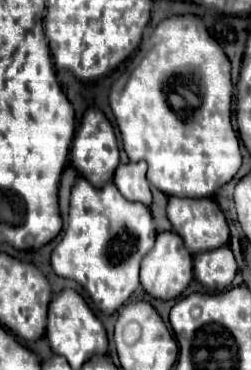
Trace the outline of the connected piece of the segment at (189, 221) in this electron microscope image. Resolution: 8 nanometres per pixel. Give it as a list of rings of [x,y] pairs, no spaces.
[[[171,196],[169,204],[167,204],[167,218],[173,224],[173,232],[177,232],[183,238],[183,242],[191,254],[215,250],[215,248],[221,248],[229,242],[227,220],[225,220],[219,204],[213,198],[177,198],[177,196]]]

